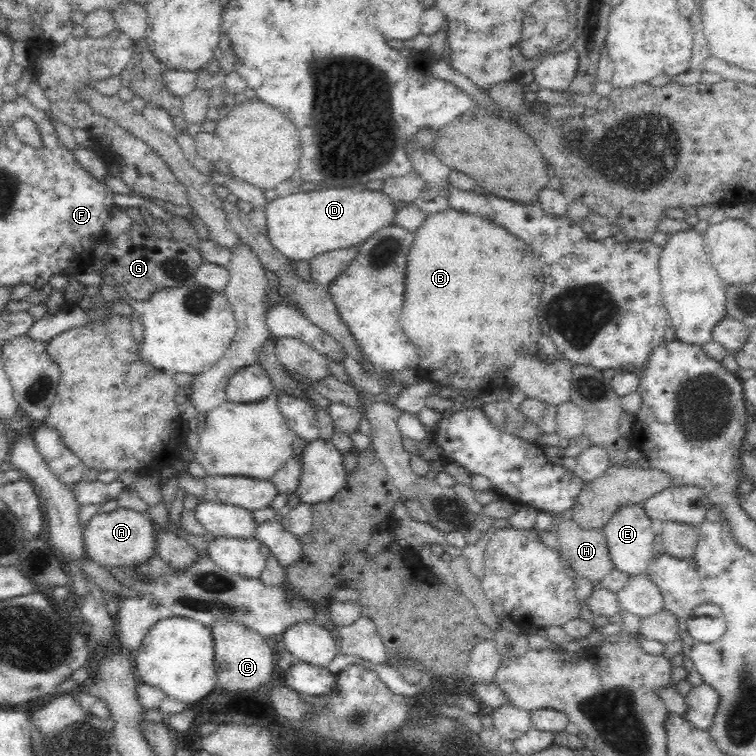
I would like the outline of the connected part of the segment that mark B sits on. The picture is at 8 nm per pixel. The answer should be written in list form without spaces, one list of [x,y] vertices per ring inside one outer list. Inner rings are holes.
[[[452,208],[426,215],[422,226],[415,231],[413,242],[407,254],[406,294],[400,324],[419,350],[418,378],[437,382],[443,390],[427,398],[427,407],[442,412],[456,401],[468,403],[471,396],[461,394],[461,390],[470,392],[470,389],[479,393],[518,387],[526,394],[534,392],[532,398],[537,398],[540,384],[526,386],[526,382],[522,382],[526,374],[512,372],[526,359],[537,366],[546,364],[536,357],[539,352],[536,338],[541,334],[536,306],[543,293],[543,273],[530,246],[502,226]]]

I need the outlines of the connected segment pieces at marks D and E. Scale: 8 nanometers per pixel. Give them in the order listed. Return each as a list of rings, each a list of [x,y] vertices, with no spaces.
[[[362,185],[292,193],[267,202],[267,237],[287,259],[309,261],[336,249],[360,246],[379,229],[394,225],[398,206],[381,190],[363,189]]]
[[[627,505],[612,514],[610,520],[602,528],[607,538],[610,559],[616,571],[628,574],[628,577],[642,575],[653,560],[652,544],[658,540],[652,531],[651,518],[645,513],[644,506]]]

